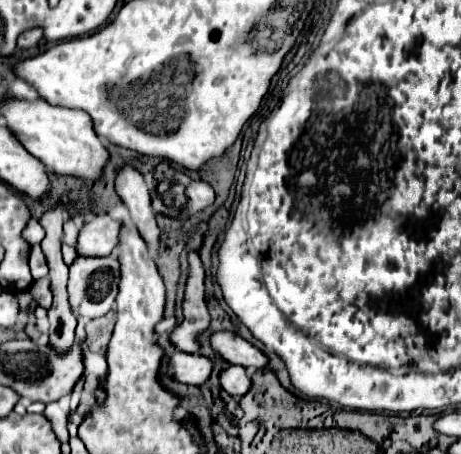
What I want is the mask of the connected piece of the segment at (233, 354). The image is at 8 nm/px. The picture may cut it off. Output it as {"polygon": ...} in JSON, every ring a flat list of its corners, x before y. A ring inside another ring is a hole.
{"polygon":[[217,331,211,335,209,343,211,349,231,365,263,369,267,363,267,357,235,331]]}

